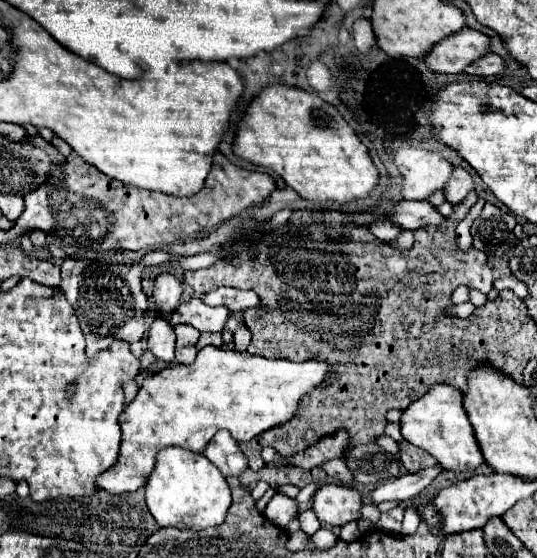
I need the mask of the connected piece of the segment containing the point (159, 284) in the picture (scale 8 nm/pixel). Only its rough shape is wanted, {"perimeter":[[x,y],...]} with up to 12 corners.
{"perimeter":[[161,273],[155,279],[153,301],[159,317],[171,317],[179,305],[183,283]]}

